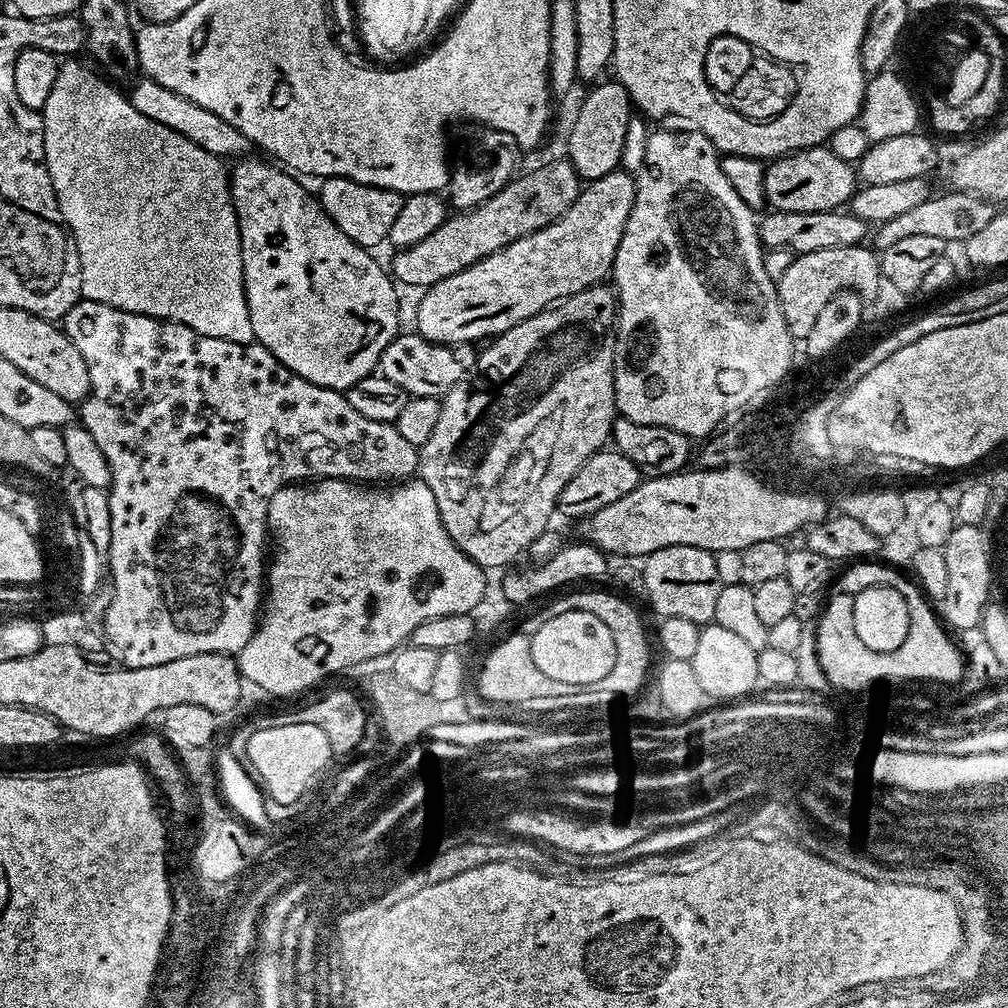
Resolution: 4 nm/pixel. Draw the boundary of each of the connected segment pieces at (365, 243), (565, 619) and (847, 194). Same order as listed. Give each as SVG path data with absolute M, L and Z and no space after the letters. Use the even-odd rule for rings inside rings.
M326 176L319 181L318 199L326 213L342 234L363 248L376 250L387 241L390 226L402 211L404 196L394 190L375 188L362 182L354 182L349 176Z
M577 608L560 610L557 616L540 624L531 633L532 653L538 670L554 682L596 686L599 680L607 681L616 671L616 643L610 626L602 618Z
M826 146L803 148L789 156L777 156L764 170L764 199L769 209L778 212L835 212L847 205L857 187L857 169L838 158L838 154L834 154Z

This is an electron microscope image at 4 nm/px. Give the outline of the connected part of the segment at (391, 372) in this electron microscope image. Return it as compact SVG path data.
M398 334L382 350L378 365L379 375L390 378L397 386L402 386L409 397L434 396L443 398L452 388L465 379L464 364L455 347L446 344L431 344L427 338L419 334L404 336Z

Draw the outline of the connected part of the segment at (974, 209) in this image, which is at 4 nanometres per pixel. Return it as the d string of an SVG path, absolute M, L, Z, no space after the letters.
M947 191L941 196L932 194L928 200L912 207L906 214L900 215L899 218L890 218L890 222L879 225L874 232L877 244L875 247L883 250L894 246L894 242L902 242L902 238L914 238L921 234L930 238L942 238L946 242L967 242L974 238L974 234L978 234L978 230L986 227L986 222L998 215L997 205L993 201L985 200L983 196L975 196L973 192Z

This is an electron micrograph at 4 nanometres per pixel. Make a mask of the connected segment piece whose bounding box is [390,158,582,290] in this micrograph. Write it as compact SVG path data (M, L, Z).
M566 158L552 160L533 172L517 175L494 198L486 198L477 208L457 211L449 215L438 230L426 234L422 242L409 248L399 249L390 264L390 272L401 285L409 284L412 288L427 290L433 288L442 278L458 274L474 266L482 258L510 246L526 234L534 234L550 222L562 218L578 198L582 181Z

